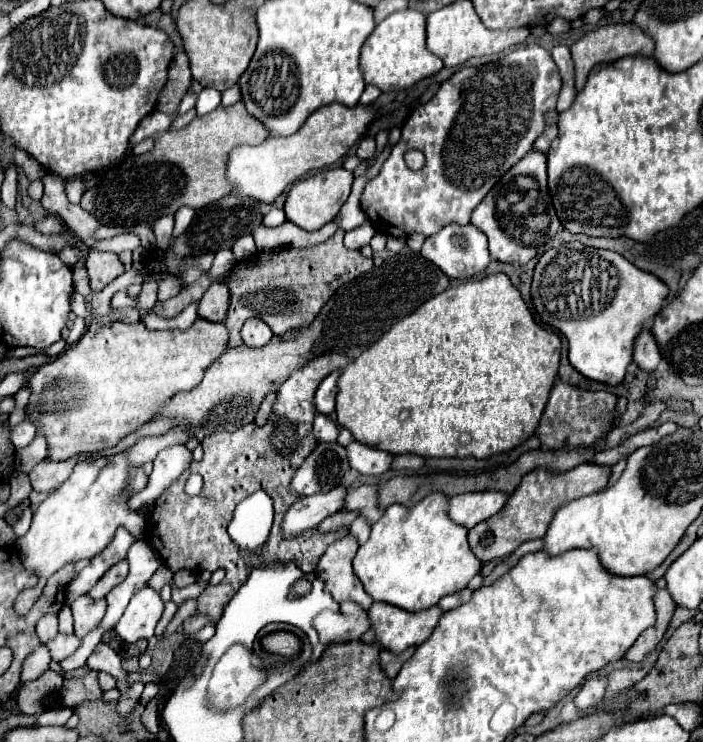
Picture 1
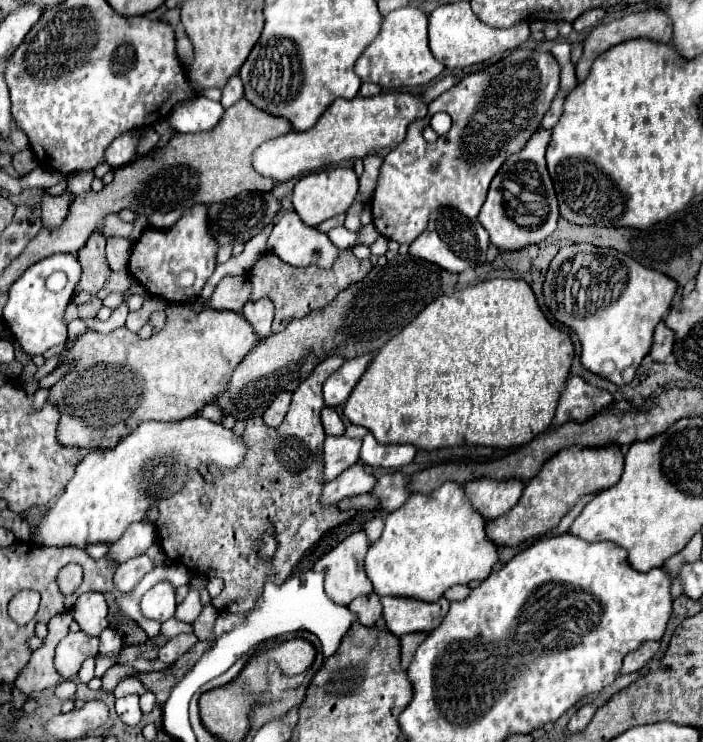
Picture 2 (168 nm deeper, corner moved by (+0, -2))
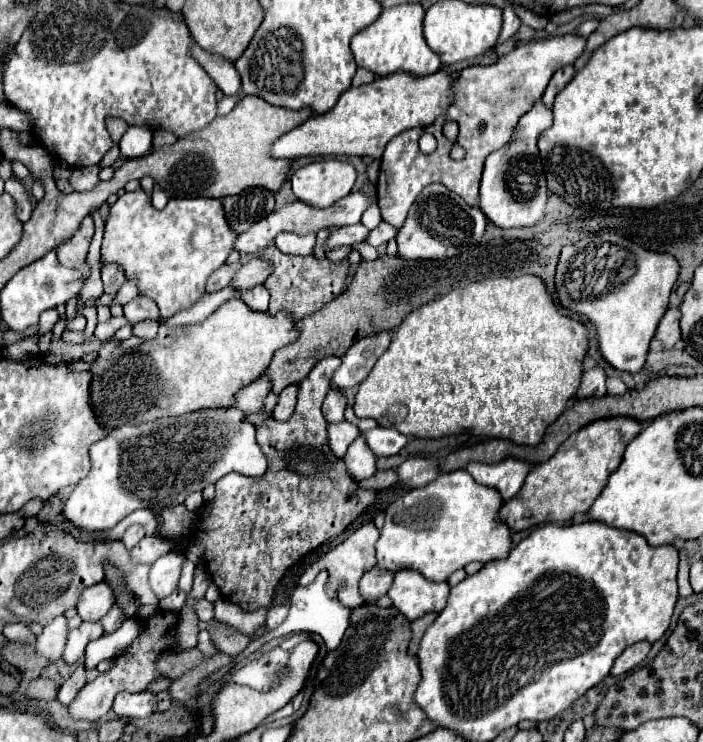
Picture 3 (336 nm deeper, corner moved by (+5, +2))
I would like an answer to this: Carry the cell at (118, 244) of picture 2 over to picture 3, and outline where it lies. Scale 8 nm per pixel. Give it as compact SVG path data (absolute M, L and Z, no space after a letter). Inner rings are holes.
M106 264L102 268L102 282L104 282L104 292L106 294L116 294L120 286L124 284L126 276L122 274L122 266L118 264Z

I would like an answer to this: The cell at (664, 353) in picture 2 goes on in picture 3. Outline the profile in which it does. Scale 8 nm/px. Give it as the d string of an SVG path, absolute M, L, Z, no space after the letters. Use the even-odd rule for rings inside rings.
M668 308L666 314L662 316L660 324L658 324L656 340L662 342L662 348L664 350L670 350L670 348L676 346L676 342L680 342L680 326L678 326L678 320L680 320L678 308Z

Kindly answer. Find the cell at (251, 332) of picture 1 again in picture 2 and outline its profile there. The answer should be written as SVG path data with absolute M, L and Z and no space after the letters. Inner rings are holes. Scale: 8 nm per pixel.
M261 298L257 302L247 302L243 306L243 316L249 320L249 324L257 330L261 338L267 338L271 334L271 322L273 322L273 302L269 298Z

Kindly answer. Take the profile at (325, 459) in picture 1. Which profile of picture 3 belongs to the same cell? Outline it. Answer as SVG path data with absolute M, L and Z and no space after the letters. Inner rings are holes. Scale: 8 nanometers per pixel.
M338 422L338 424L330 424L328 426L328 442L330 442L330 450L334 452L334 456L342 458L348 450L348 446L358 438L360 430L358 426L350 424L350 422Z

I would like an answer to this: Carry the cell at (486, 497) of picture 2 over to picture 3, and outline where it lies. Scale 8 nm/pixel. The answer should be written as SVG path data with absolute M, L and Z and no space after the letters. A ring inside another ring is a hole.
M506 458L498 464L480 464L480 462L470 462L466 466L466 472L482 486L488 486L488 488L496 488L502 496L502 500L510 500L514 498L528 472L530 472L530 466L526 462L520 462L520 460L514 460L514 458Z

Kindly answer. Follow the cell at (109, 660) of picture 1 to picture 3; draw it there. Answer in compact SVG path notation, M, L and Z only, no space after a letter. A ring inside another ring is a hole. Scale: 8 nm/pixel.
M112 606L112 608L108 610L108 614L100 620L100 624L102 624L102 628L104 628L104 634L110 634L110 632L118 630L124 620L126 620L126 616L122 614L122 610L120 610L118 606Z

